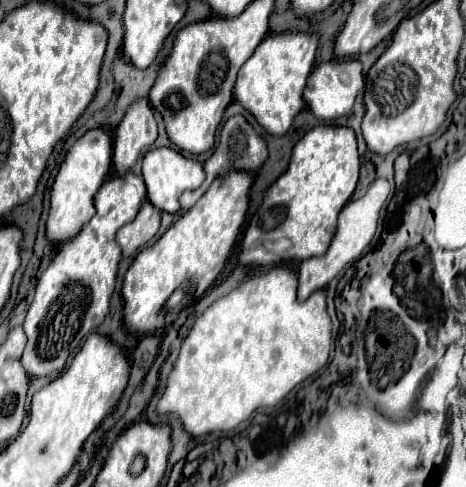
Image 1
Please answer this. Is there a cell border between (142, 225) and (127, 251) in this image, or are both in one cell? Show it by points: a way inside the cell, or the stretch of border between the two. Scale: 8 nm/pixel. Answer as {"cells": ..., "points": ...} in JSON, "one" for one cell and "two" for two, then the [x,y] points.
{"cells":"one","points":[[135,237]]}

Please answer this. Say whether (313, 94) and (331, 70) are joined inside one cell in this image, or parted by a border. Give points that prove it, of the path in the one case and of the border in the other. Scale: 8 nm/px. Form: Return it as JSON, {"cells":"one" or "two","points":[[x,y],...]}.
{"cells":"one","points":[[335,90]]}

